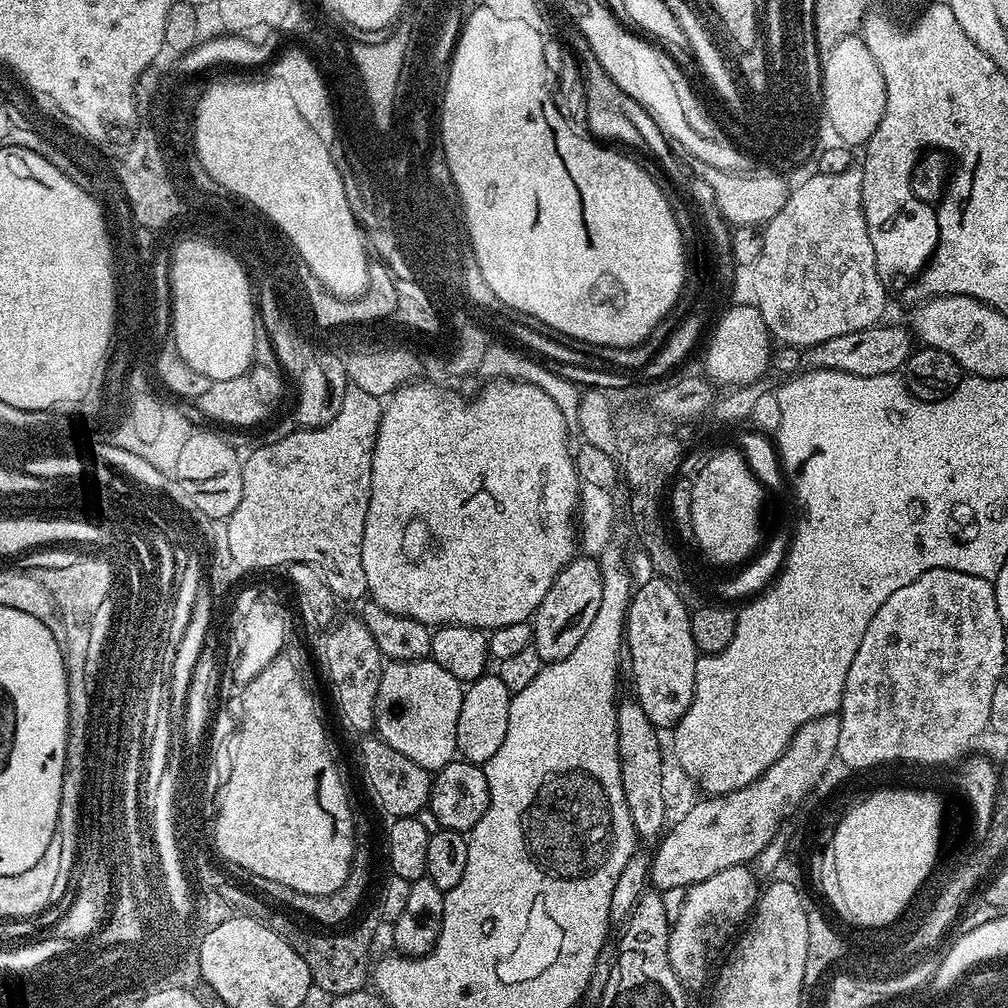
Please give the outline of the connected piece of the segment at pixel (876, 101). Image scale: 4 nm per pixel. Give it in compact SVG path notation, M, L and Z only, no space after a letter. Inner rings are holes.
M859 35L842 38L842 42L827 49L822 60L822 112L832 128L847 145L867 145L868 139L878 130L882 114L886 114L886 82L874 54Z

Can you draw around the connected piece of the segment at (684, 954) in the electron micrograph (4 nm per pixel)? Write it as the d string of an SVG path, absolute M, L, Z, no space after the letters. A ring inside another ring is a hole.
M745 865L722 869L687 889L681 913L678 920L670 924L668 934L670 966L674 966L674 974L678 974L681 982L706 979L716 951L724 943L727 945L737 935L741 925L751 917L762 888L756 885L757 873L752 873L750 869Z

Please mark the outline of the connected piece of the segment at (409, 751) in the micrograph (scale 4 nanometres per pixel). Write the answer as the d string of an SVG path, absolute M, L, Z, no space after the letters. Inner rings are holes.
M431 658L422 660L394 660L385 663L382 682L378 682L376 699L376 727L379 739L386 741L398 754L406 754L410 762L418 762L427 772L435 774L442 766L457 759L458 714L462 711L465 685L450 670L442 670Z

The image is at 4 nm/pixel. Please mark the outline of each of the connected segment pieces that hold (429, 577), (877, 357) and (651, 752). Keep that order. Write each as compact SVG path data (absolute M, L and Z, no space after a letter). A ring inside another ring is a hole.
M493 379L493 380L492 380L492 381L491 381L491 382L488 382L488 383L485 383L485 384L484 384L484 385L486 385L486 386L485 386L485 388L484 388L484 389L482 389L482 390L481 390L481 392L480 392L480 393L478 393L478 394L477 394L477 396L476 396L476 397L474 397L474 398L473 398L473 400L463 400L463 398L462 398L462 397L460 397L460 396L459 396L459 394L458 394L458 393L456 393L456 392L447 392L447 390L446 390L446 389L444 389L444 388L435 388L435 386L434 386L434 385L432 385L432 384L420 384L420 383L421 383L421 382L409 382L409 383L407 383L407 384L405 384L405 385L404 385L404 387L403 387L403 388L398 388L398 389L396 389L396 391L395 391L395 392L393 392L393 393L392 393L392 395L391 395L391 396L389 396L389 397L387 397L387 400L386 400L386 403L385 403L385 404L384 404L384 405L383 405L383 408L382 408L382 411L381 411L381 413L380 413L380 425L379 425L379 426L378 426L378 434L377 434L377 435L376 435L376 445L375 445L375 446L374 446L374 450L373 450L373 462L372 462L372 469L371 469L371 470L370 470L370 500L369 500L369 509L368 509L368 510L366 510L366 522L365 522L365 529L364 529L364 531L363 531L363 535L362 535L362 548L361 548L361 552L362 552L362 565L363 565L363 569L364 569L364 571L365 571L365 572L366 572L366 586L367 586L367 587L368 587L368 591L367 591L367 595L368 595L368 596L369 596L369 597L370 597L370 600L371 600L371 603L373 603L373 604L377 604L377 605L378 605L378 606L382 606L382 610L390 610L390 614L398 614L398 615L399 615L399 616L405 616L405 617L406 617L406 618L414 618L414 619L415 619L415 620L417 620L417 621L418 621L418 622L422 622L422 623L423 623L423 624L427 624L427 625L429 625L429 626L443 626L443 625L445 625L445 624L457 624L457 625L458 625L458 626L470 626L470 627L471 627L471 628L478 628L478 629L481 629L481 630L491 630L491 629L494 629L494 628L501 628L501 627L502 627L502 626L514 626L514 622L522 622L522 621L523 621L523 620L527 620L527 621L531 621L531 620L532 620L532 618L533 618L533 616L534 616L534 614L535 614L535 612L536 612L536 607L537 607L537 606L538 606L538 605L539 605L539 603L540 603L540 602L542 602L542 598L544 598L544 597L545 597L545 595L546 595L546 592L547 592L547 591L548 591L548 590L550 590L550 586L552 586L552 585L553 585L553 583L554 583L554 580L555 580L555 579L556 579L556 578L558 578L558 574L559 574L559 572L560 572L560 571L562 571L562 569L563 569L563 568L564 568L564 567L565 567L565 566L566 566L566 565L567 565L567 564L568 564L568 563L570 563L570 562L571 562L571 561L572 561L572 560L573 560L573 557L575 557L575 556L576 556L576 555L577 555L577 552L578 552L578 536L577 536L577 540L576 540L576 530L577 530L577 534L578 534L578 528L577 528L577 525L576 525L576 524L575 524L575 526L576 526L576 528L575 528L575 526L574 526L574 525L572 525L572 519L574 519L574 521L575 521L575 520L576 520L576 519L577 519L577 516L578 516L578 505L579 505L579 503L580 503L580 485L581 485L581 483L582 483L582 481L581 481L581 478L580 478L580 476L579 476L579 475L578 475L578 474L577 474L577 473L576 473L576 468L575 468L575 462L574 462L574 460L573 460L573 453L574 453L574 452L573 452L573 449L572 449L572 448L571 448L571 447L570 447L570 446L569 446L569 449L568 449L568 439L570 439L570 433L569 433L569 430L568 430L568 428L567 428L567 424L566 424L566 420L565 420L565 419L564 419L564 418L563 418L563 416L562 416L562 413L561 413L561 411L560 411L560 410L559 410L559 408L558 408L558 405L557 405L557 403L555 403L555 402L554 402L554 401L553 401L553 399L552 399L552 398L550 398L550 395L549 395L549 394L546 394L546 393L544 393L544 392L543 392L543 390L541 390L541 389L539 389L539 388L538 388L538 386L536 386L536 385L530 385L530 384L527 384L527 382L525 382L525 381L518 381L518 380L510 380L510 379Z
M881 322L874 328L842 334L838 338L830 338L826 342L814 345L807 349L807 352L802 353L804 370L825 368L826 370L842 370L846 374L859 376L899 373L904 363L912 357L914 337L907 327L899 328L896 324L888 323Z
M635 698L621 699L616 705L616 733L618 734L618 762L622 774L622 790L634 830L641 841L661 839L666 825L663 814L665 803L661 793L662 754L658 744L658 734L646 718L646 712Z

